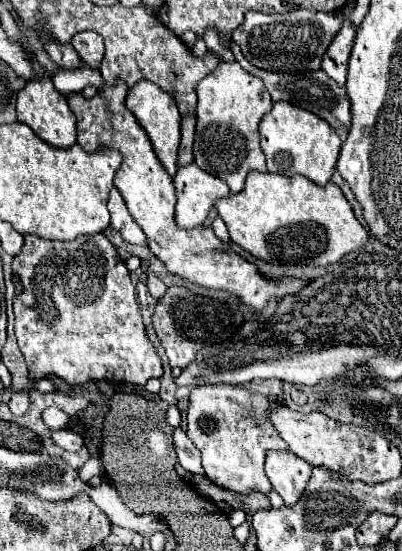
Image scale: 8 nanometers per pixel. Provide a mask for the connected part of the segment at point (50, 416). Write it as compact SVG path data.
M48 407L44 413L44 423L48 423L50 429L66 429L66 427L72 427L72 419L70 415L66 415L60 407Z

